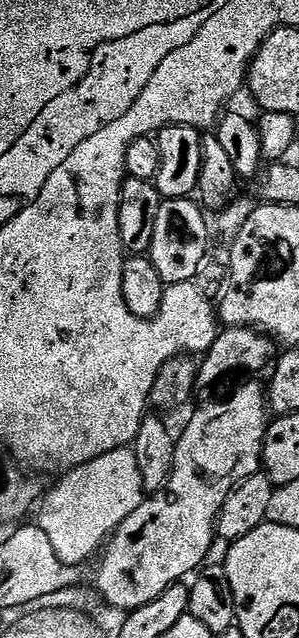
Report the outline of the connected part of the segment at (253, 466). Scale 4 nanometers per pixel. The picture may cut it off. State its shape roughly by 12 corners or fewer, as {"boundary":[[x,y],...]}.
{"boundary":[[262,382],[192,413],[166,487],[102,548],[95,587],[136,611],[208,562],[260,474]]}

